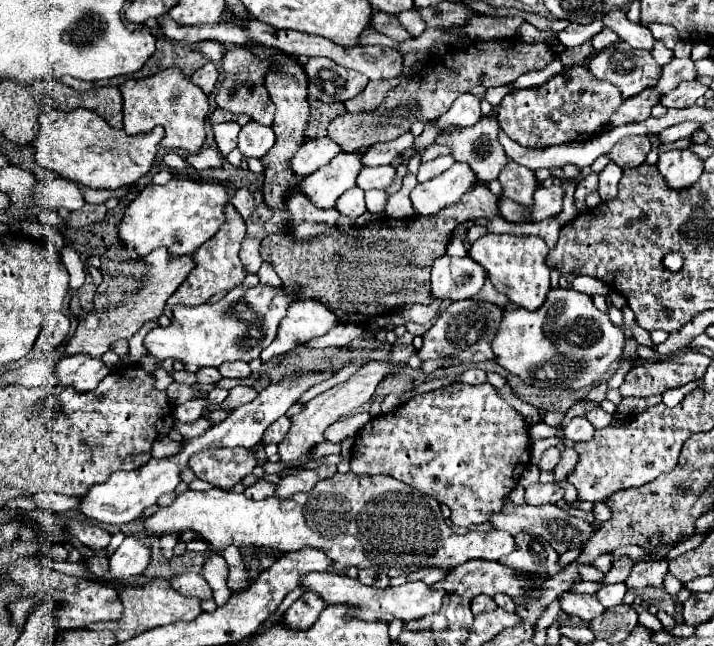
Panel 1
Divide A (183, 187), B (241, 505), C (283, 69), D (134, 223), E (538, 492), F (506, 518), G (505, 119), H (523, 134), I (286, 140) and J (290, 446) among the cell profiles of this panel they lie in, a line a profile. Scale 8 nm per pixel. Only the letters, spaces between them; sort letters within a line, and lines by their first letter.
A D
B
C I
E
F
G H
J

